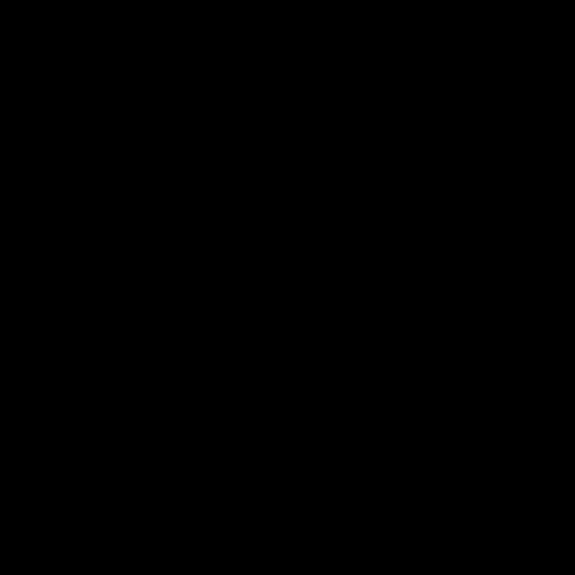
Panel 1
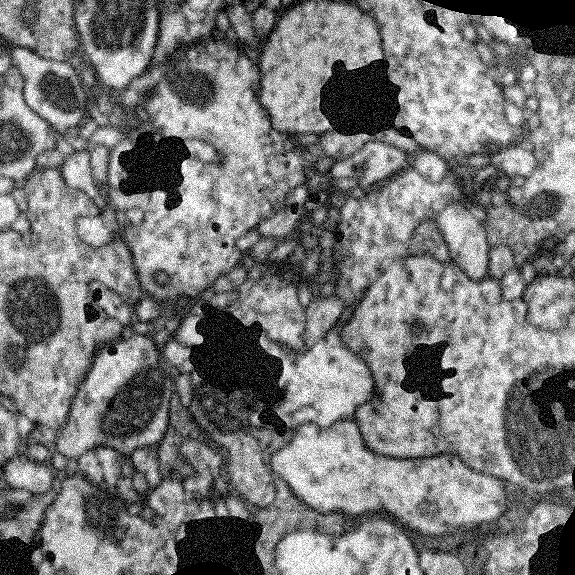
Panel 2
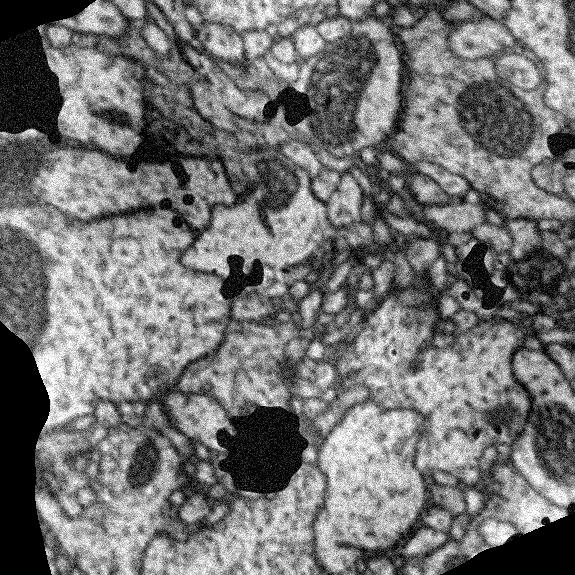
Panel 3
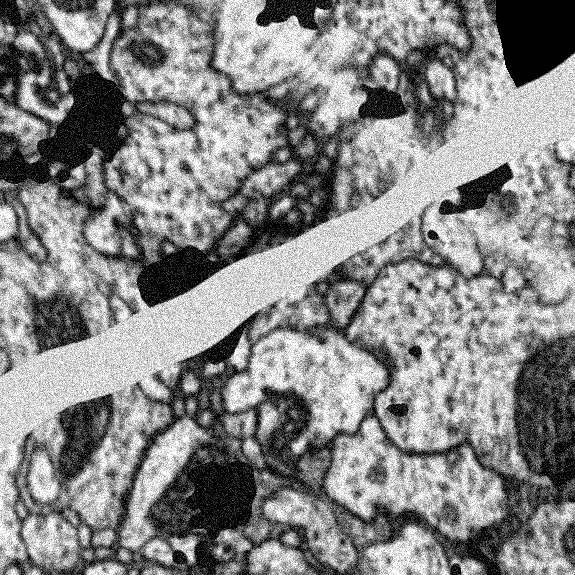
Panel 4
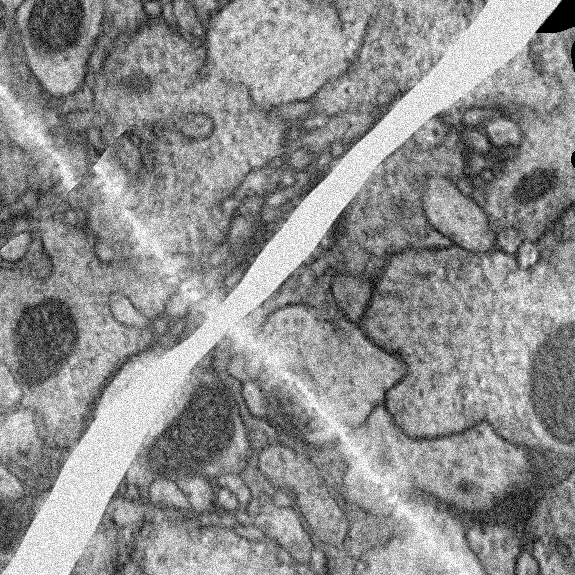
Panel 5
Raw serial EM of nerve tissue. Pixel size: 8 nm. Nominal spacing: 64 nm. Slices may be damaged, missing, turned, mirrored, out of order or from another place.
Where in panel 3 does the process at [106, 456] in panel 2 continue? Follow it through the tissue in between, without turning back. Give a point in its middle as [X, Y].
[307, 41]

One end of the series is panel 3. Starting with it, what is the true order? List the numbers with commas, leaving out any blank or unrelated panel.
3, 5, 4, 2

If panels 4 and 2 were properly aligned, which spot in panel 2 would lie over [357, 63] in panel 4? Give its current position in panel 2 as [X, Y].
[398, 152]

